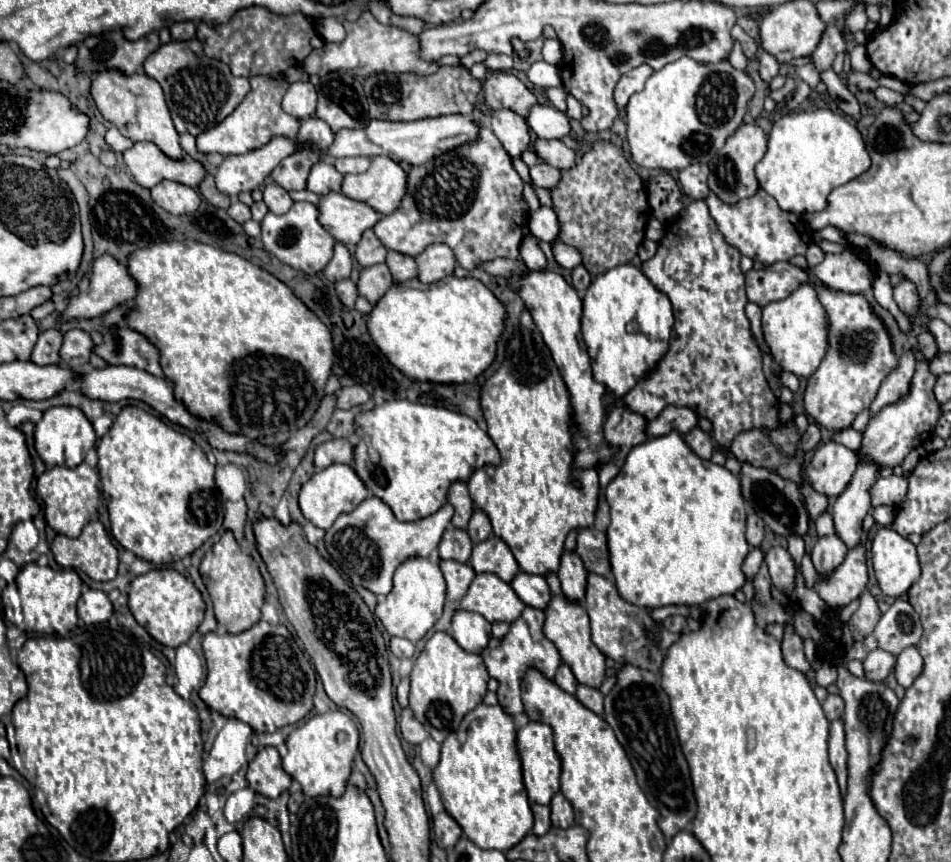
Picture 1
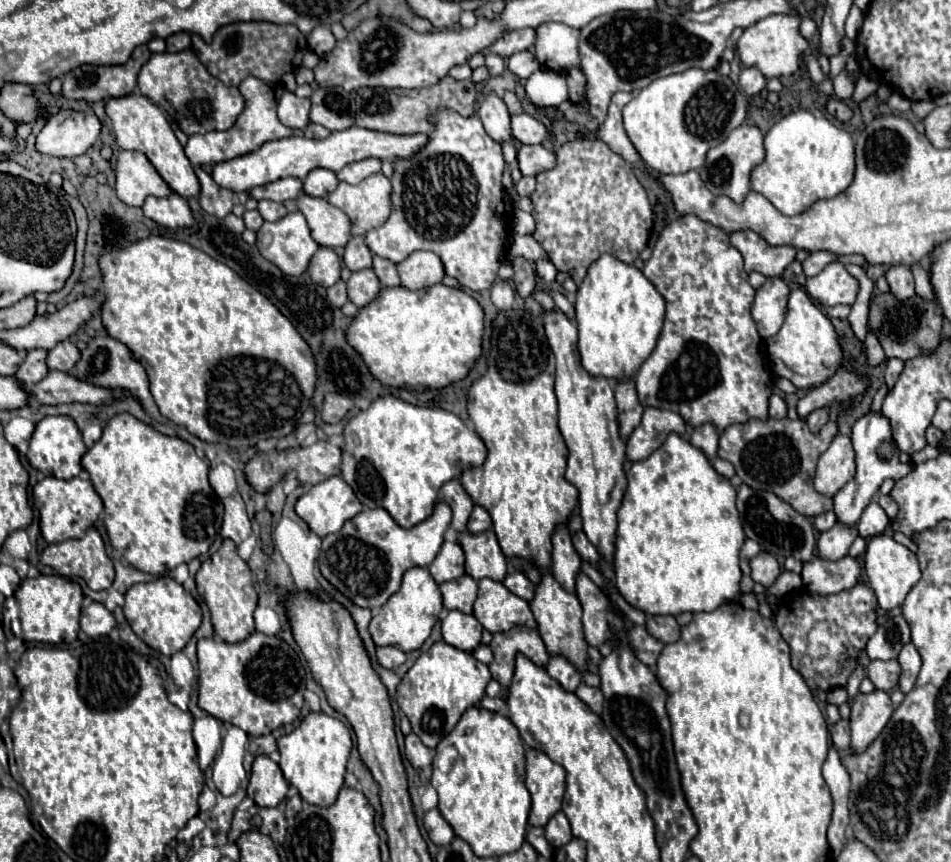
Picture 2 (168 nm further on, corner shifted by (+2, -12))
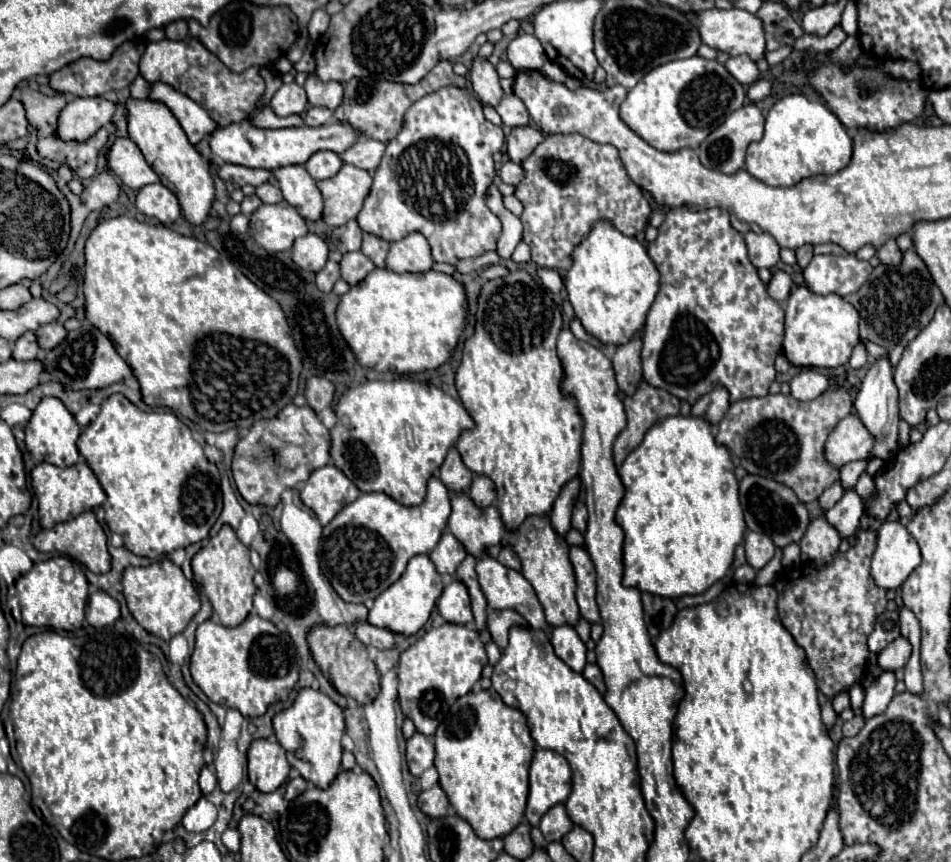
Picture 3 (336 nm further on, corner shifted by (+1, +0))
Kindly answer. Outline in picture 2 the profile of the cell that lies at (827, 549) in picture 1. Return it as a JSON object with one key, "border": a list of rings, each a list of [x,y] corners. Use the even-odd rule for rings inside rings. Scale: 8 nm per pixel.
{"border":[[[835,524],[831,530],[821,532],[817,540],[817,554],[821,560],[841,560],[849,554],[849,548],[855,540],[857,532],[845,528],[843,524]]]}

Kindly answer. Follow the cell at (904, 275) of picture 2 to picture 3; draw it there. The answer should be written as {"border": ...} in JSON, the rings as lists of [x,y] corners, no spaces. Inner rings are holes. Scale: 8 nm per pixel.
{"border":[[[888,238],[888,240],[878,248],[878,258],[880,258],[880,262],[886,264],[886,266],[900,264],[902,252],[900,252],[900,248],[896,246],[896,240],[894,240],[894,238]]]}

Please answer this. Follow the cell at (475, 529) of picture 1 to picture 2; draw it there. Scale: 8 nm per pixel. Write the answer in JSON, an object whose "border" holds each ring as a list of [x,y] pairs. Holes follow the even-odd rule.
{"border":[[[475,506],[473,512],[471,512],[471,518],[469,518],[467,530],[469,530],[471,534],[481,534],[481,532],[489,530],[491,526],[493,526],[493,522],[491,522],[491,516],[487,514],[487,510],[481,508],[481,506]]]}

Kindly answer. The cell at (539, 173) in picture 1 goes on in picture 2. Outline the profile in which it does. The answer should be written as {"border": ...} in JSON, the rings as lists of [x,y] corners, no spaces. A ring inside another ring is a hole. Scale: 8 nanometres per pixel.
{"border":[[[523,176],[519,182],[517,182],[517,192],[521,196],[531,196],[535,192],[535,176]]]}

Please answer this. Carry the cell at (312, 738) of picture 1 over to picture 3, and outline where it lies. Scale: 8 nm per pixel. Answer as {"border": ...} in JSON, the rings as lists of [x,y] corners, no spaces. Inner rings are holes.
{"border":[[[300,688],[292,706],[278,712],[272,718],[272,724],[280,746],[288,754],[290,766],[294,766],[302,774],[302,778],[312,782],[314,786],[318,788],[330,786],[332,778],[336,778],[340,770],[342,758],[342,744],[340,744],[340,738],[344,734],[342,708],[320,690]]]}

